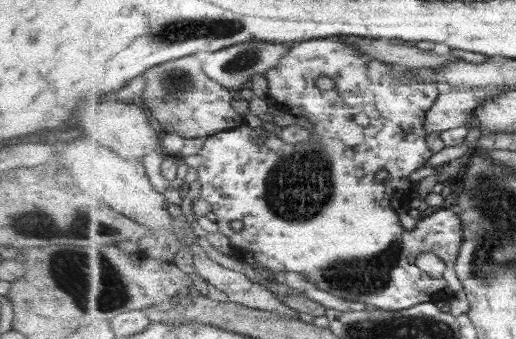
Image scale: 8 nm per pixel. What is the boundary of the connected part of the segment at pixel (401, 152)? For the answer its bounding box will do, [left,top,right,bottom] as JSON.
[196,38,465,310]

